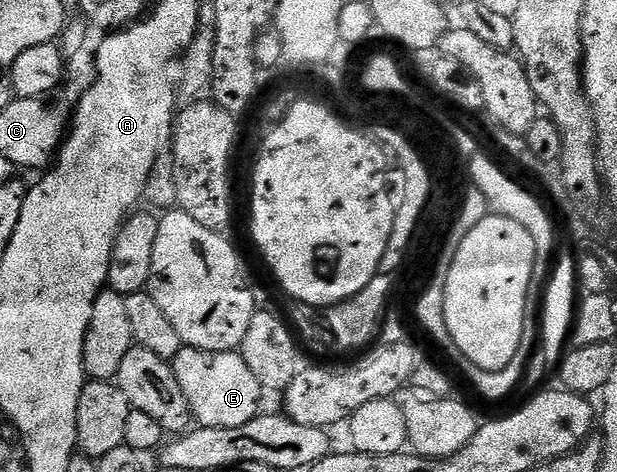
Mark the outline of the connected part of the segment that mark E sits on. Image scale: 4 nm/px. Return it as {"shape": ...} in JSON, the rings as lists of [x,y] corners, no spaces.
{"shape":[[[184,346],[170,365],[176,373],[178,384],[182,384],[182,392],[190,404],[193,419],[201,427],[238,428],[260,414],[259,396],[262,387],[258,384],[258,380],[254,380],[254,372],[246,368],[246,360],[240,357],[239,353],[215,354],[209,350],[196,350],[193,346]]]}

